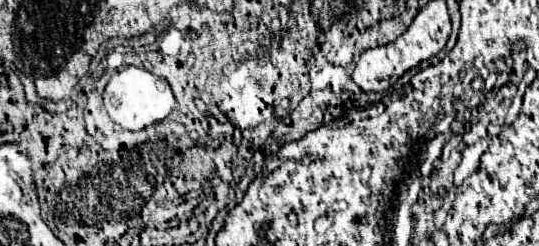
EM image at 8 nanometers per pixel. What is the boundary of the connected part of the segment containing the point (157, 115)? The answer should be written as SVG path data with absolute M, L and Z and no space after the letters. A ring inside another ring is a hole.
M124 67L122 71L116 71L112 79L108 81L106 91L104 91L104 103L114 123L118 123L120 127L128 131L138 131L138 129L144 129L146 125L162 121L174 109L176 99L166 79L152 75L146 69Z

